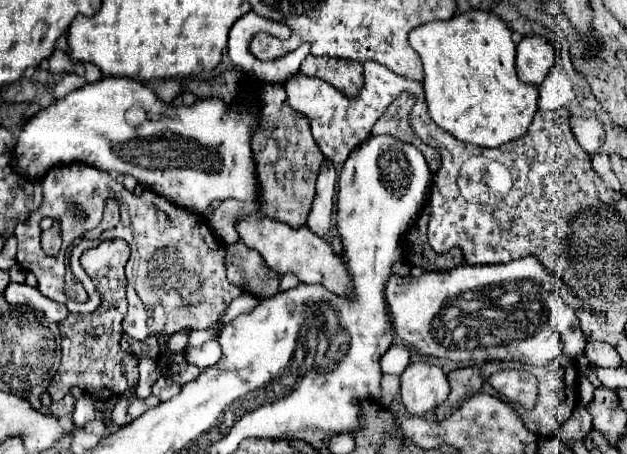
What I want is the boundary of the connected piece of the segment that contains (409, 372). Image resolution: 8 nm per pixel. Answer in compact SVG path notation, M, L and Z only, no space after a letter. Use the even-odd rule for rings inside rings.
M411 364L401 374L401 402L413 416L425 416L441 406L449 396L449 382L441 368L431 364Z

